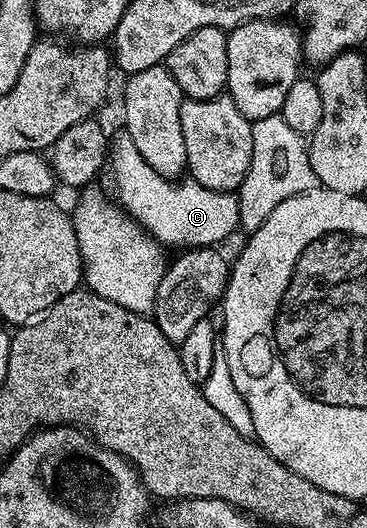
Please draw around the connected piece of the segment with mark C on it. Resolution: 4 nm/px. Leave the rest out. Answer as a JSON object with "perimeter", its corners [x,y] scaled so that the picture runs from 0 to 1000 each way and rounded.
{"perimeter":[[[319,246],[319,256],[308,254],[300,263],[300,309],[308,311],[305,331],[316,337],[316,362],[327,367],[324,383],[332,386],[335,398],[346,400],[428,460],[444,464],[450,470],[466,472],[520,472],[526,468],[589,468],[599,464],[608,453],[629,449],[640,438],[649,438],[654,430],[654,379],[629,362],[586,362],[583,358],[561,358],[561,350],[540,350],[518,335],[493,337],[488,343],[474,339],[455,339],[441,335],[441,328],[425,328],[420,320],[409,320],[409,313],[398,313],[398,297],[387,297],[387,290],[376,290],[373,278],[365,275],[365,267],[354,267],[354,252],[343,246]]]}

